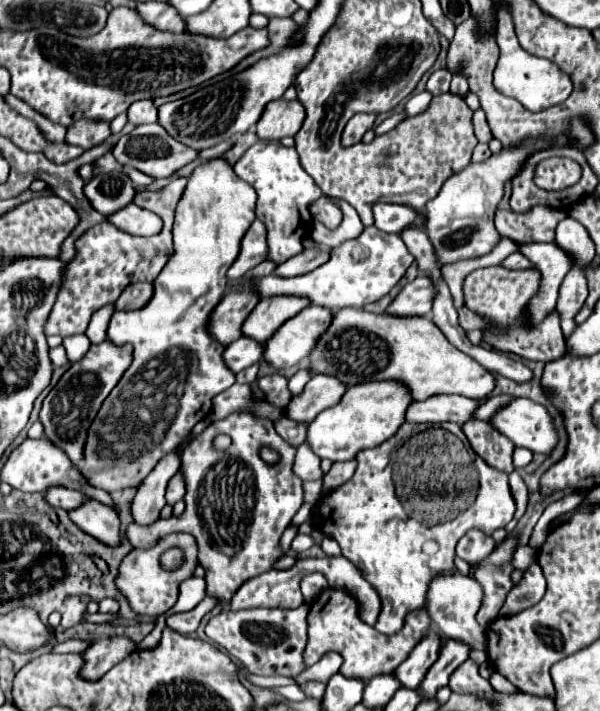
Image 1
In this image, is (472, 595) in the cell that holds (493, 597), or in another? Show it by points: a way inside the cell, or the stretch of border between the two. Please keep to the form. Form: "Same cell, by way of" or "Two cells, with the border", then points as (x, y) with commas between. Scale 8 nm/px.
Two cells, with the border (475, 578), (480, 583), (480, 586), (483, 590), (482, 603), (480, 609), (478, 610), (478, 613), (476, 614), (476, 620), (483, 627), (486, 628)

